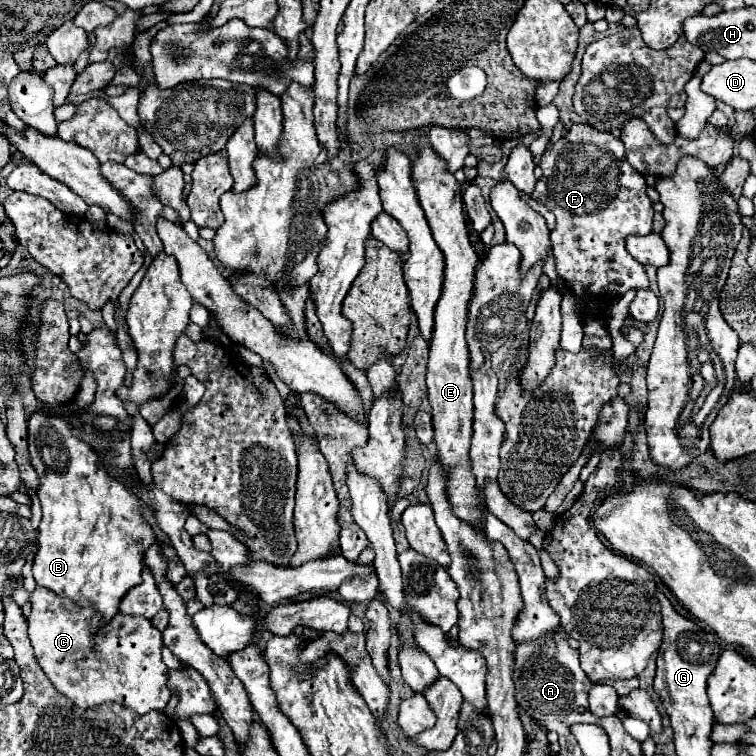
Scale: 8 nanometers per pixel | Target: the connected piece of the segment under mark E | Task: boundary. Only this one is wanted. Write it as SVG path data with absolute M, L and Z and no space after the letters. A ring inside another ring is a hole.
M420 137L416 141L416 159L412 161L412 183L420 205L426 213L428 225L432 229L434 241L442 249L446 257L446 281L442 297L436 305L434 315L434 333L430 343L430 361L428 361L428 399L432 405L432 425L434 425L434 441L436 441L436 455L446 471L446 495L452 507L452 513L472 525L476 531L482 531L482 509L484 501L478 495L476 479L472 475L470 465L470 439L472 439L472 379L468 373L470 353L464 339L466 321L468 321L468 301L472 299L474 289L474 269L478 257L468 239L466 217L462 209L462 185L456 177L446 169L446 161L432 149L428 137Z

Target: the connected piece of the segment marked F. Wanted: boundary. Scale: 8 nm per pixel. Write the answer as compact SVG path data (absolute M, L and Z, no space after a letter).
M580 123L572 125L562 139L546 147L540 167L544 169L544 177L536 183L534 199L546 205L556 215L558 225L552 231L556 273L566 281L566 285L576 293L580 301L580 319L584 325L584 347L610 351L612 339L608 335L604 307L612 303L614 297L622 297L630 289L648 289L648 277L644 267L634 257L630 257L624 245L624 239L632 233L634 235L652 233L654 211L646 195L646 181L636 169L632 169L632 165L628 165L624 155L624 145L618 137Z

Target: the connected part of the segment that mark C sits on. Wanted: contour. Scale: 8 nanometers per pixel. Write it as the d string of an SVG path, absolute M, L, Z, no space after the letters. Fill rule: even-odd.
M46 589L32 593L32 613L28 617L30 641L42 671L62 695L84 709L116 701L140 715L152 709L162 711L172 695L168 687L168 667L162 663L162 633L146 617L118 613L108 627L100 629L94 655L92 649L88 649L94 627L96 621L92 621L88 609L72 609L64 597L56 597Z

